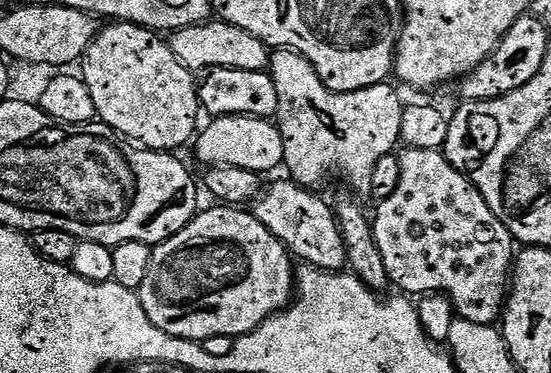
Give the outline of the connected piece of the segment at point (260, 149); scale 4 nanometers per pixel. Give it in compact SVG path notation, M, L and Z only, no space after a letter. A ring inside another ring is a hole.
M224 116L214 118L210 123L201 127L196 141L193 143L194 150L198 153L198 158L203 162L203 167L212 166L235 166L236 168L248 168L252 172L263 176L269 175L269 170L274 170L283 165L284 140L277 125L268 118L249 118L248 116Z

